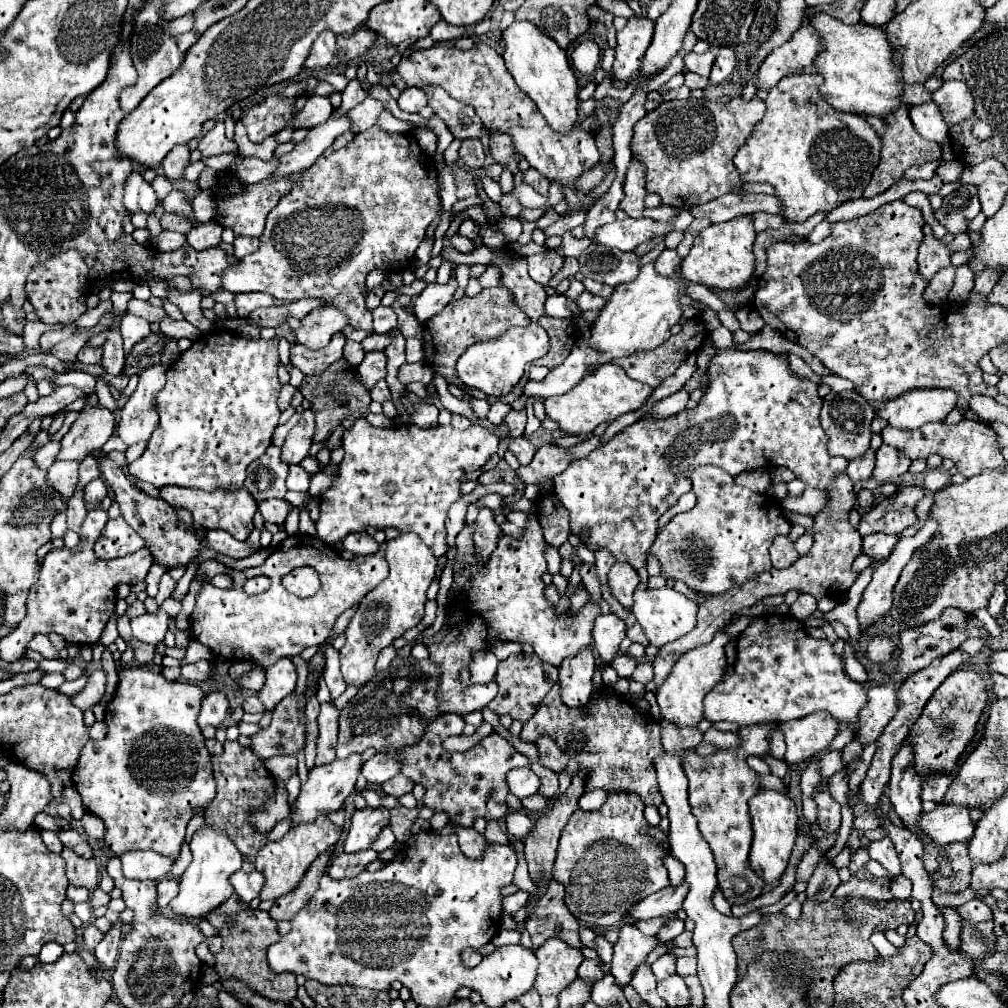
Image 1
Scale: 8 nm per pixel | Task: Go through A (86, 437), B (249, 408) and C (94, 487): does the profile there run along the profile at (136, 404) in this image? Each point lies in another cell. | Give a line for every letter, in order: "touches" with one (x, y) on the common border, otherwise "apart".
A: touches (116, 422)
B: touches (155, 407)
C: apart

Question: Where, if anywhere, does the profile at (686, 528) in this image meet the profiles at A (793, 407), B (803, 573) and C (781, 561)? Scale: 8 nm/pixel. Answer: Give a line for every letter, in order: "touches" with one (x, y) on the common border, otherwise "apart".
A: touches (713, 466)
B: touches (741, 583)
C: touches (771, 545)

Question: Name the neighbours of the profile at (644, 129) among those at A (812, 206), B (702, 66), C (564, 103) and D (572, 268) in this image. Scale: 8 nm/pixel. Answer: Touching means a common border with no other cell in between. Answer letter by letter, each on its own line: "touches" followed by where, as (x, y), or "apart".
A: touches (744, 143)
B: apart
C: apart
D: apart

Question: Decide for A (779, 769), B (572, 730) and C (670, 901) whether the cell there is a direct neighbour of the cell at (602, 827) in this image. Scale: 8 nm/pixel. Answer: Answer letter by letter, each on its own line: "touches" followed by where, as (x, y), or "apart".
A: apart
B: touches (630, 792)
C: touches (643, 898)

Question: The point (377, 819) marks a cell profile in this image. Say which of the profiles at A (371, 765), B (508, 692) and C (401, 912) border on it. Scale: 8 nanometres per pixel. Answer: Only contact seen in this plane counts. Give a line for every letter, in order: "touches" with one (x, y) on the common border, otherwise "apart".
A: apart
B: apart
C: apart

